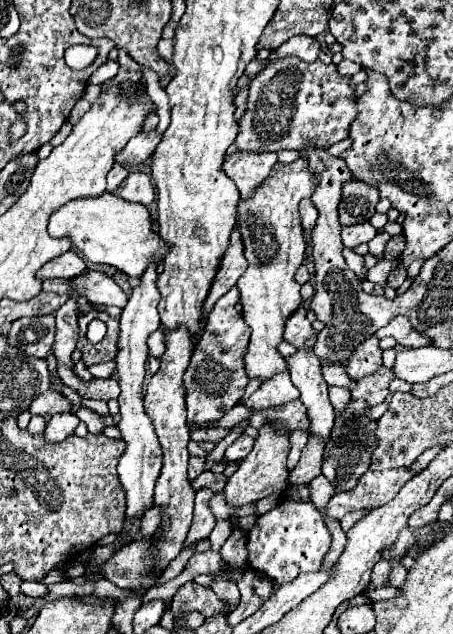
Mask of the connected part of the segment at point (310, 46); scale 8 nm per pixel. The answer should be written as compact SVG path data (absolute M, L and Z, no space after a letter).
M292 37L288 39L282 47L278 47L272 55L270 55L270 63L276 61L276 59L284 59L284 57L298 57L306 63L312 63L318 59L318 53L320 53L320 45L314 37Z

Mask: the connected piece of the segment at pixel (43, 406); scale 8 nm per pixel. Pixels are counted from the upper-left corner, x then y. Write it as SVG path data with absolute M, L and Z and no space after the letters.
M50 389L48 393L42 393L40 397L36 397L36 401L32 401L30 413L32 413L32 415L72 413L72 403L70 403L64 395L60 395L60 393L56 393L56 391Z

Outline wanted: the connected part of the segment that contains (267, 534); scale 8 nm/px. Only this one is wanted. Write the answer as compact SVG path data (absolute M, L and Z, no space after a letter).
M280 497L280 503L260 515L248 533L248 563L258 573L270 577L272 581L288 583L300 573L318 571L324 555L330 549L330 531L324 525L322 515L310 501L292 501L290 497Z

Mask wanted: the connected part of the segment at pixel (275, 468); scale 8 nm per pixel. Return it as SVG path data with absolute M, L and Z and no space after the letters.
M264 425L264 429L260 429L258 433L260 435L256 439L254 449L248 453L246 459L240 461L238 471L226 483L224 495L228 505L232 507L260 501L272 493L282 493L288 487L288 467L286 467L286 457L290 451L288 433L276 433L276 429L268 429L268 425Z

